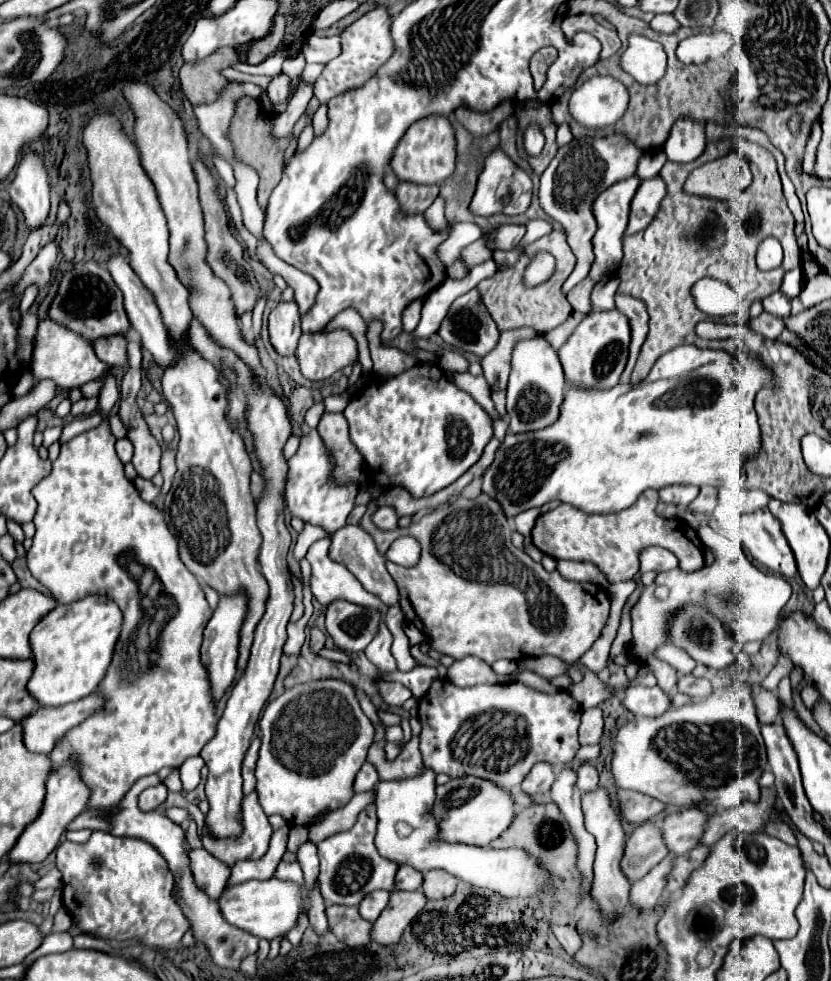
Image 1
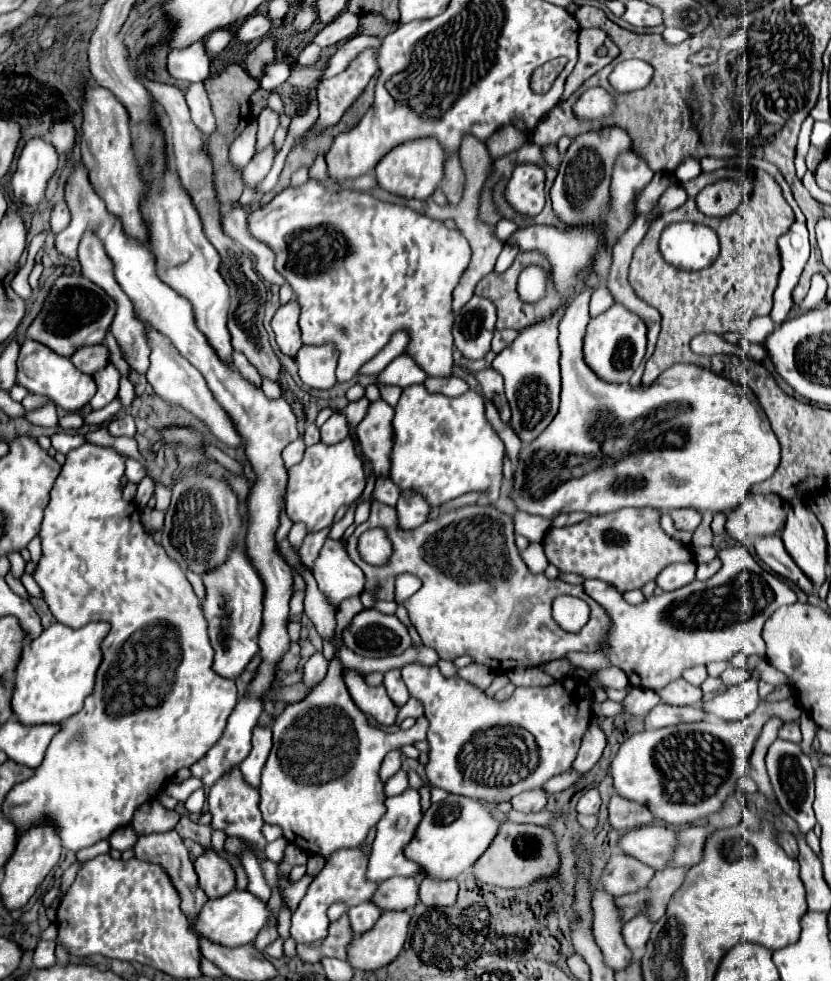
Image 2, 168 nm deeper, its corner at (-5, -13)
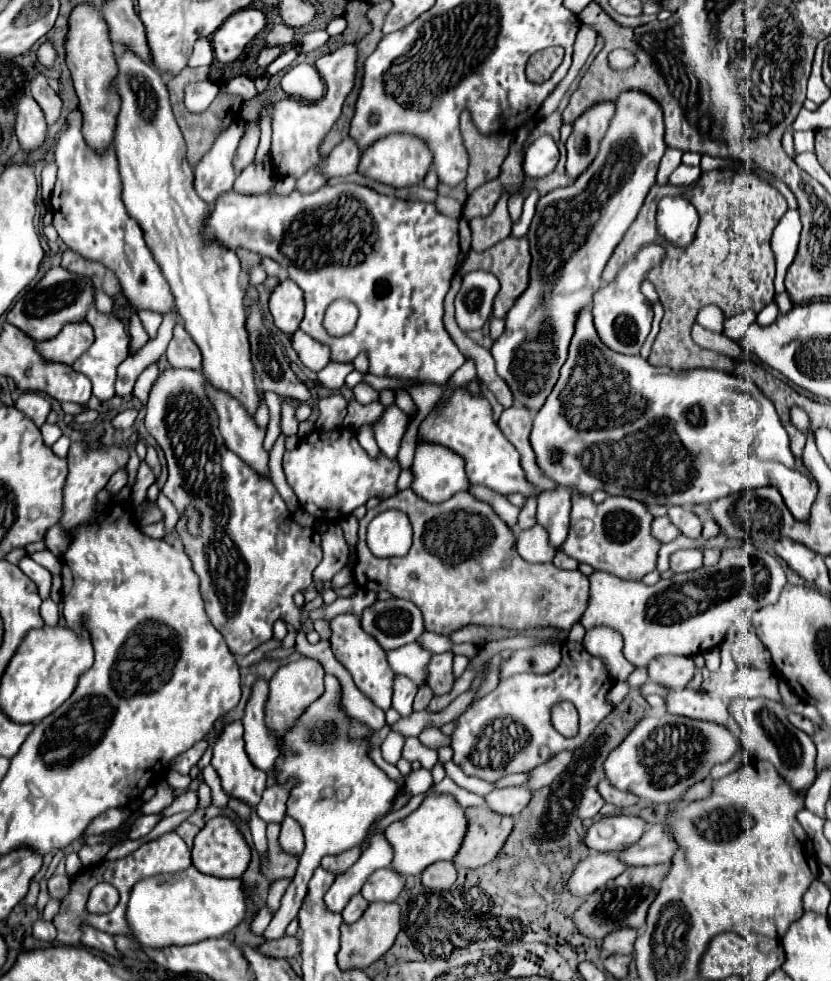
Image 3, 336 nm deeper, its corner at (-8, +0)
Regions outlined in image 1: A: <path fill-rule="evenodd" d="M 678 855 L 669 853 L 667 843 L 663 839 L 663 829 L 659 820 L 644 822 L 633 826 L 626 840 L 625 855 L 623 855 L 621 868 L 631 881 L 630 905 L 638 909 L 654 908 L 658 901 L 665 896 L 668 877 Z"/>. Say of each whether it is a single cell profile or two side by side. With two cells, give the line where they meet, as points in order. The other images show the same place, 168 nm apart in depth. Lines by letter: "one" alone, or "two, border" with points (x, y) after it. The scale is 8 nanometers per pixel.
A: two, border (669, 854), (644, 876), (632, 883)

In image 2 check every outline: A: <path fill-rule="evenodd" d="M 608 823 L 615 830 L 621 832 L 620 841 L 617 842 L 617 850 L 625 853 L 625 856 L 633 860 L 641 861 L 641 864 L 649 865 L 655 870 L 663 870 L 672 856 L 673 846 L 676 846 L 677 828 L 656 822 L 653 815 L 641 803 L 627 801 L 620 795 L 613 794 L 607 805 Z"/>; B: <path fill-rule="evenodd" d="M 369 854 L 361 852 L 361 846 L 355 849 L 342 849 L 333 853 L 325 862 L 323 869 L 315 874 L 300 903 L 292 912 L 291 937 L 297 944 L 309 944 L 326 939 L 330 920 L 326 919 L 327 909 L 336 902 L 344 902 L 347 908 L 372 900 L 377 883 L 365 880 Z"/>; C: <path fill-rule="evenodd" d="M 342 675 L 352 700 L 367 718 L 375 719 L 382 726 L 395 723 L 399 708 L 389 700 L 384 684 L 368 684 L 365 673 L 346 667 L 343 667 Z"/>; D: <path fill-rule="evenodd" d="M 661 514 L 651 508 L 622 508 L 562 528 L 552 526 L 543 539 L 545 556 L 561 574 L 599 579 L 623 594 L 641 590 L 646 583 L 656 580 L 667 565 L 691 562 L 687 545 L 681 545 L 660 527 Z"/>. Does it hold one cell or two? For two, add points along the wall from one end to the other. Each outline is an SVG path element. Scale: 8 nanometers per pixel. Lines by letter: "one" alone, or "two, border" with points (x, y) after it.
A: two, border (656, 822), (643, 824), (622, 833)
B: one
C: one
D: one

